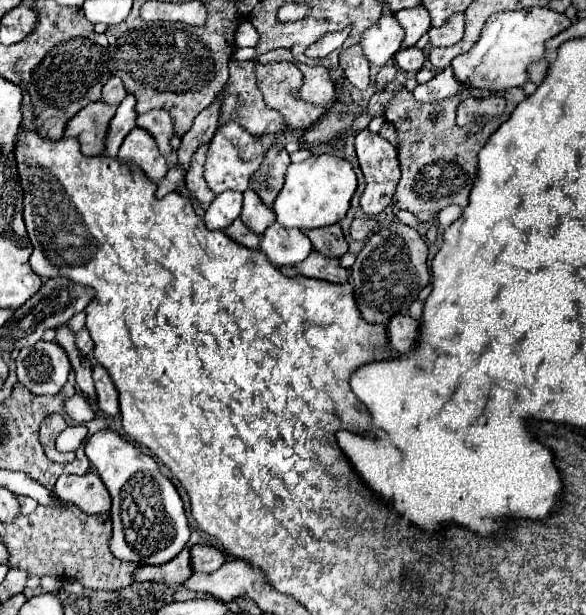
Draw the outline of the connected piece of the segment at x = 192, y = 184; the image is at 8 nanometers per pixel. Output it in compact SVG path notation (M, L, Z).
M200 145L200 149L194 153L192 161L190 161L190 169L188 169L188 175L186 175L186 187L192 191L192 195L202 203L202 207L206 209L212 199L216 197L210 189L208 189L208 183L204 179L204 163L206 163L206 151L208 151L208 145Z

